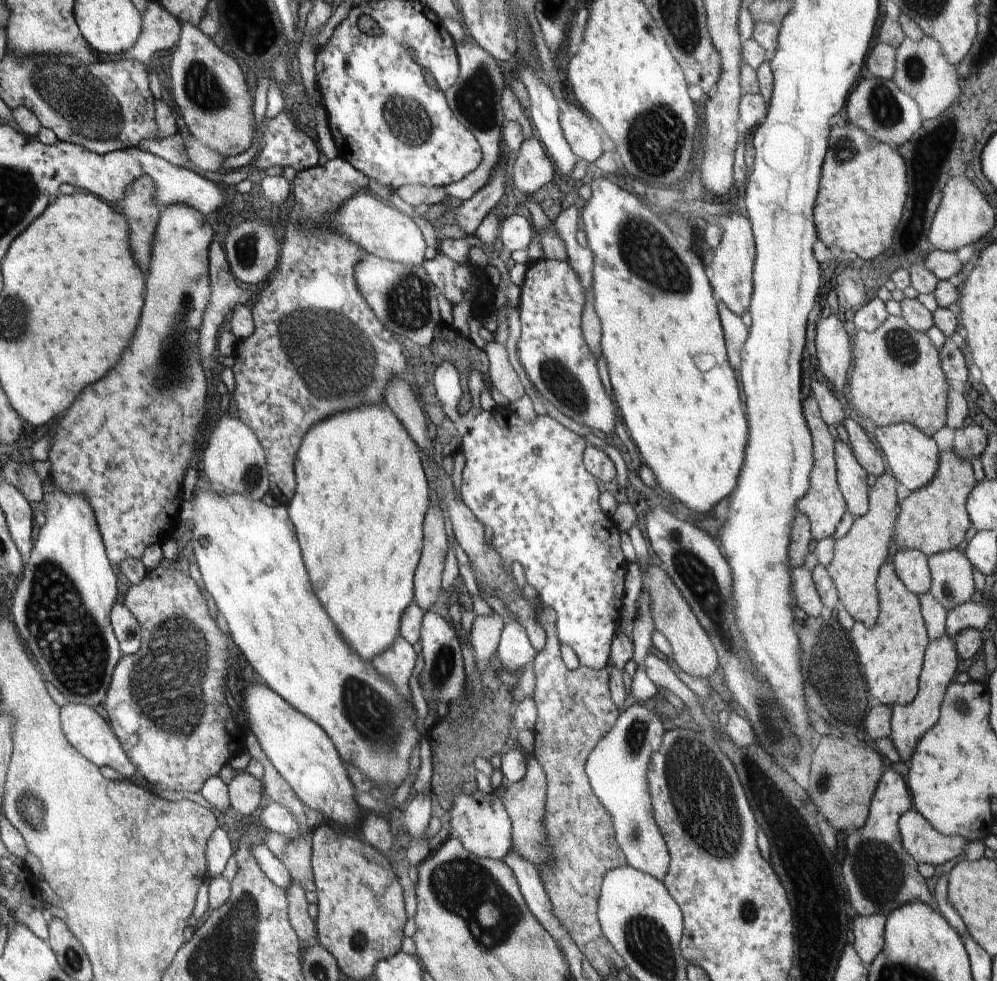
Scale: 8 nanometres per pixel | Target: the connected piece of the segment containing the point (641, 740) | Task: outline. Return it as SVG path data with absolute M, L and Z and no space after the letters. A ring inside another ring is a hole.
M629 702L613 728L597 742L595 750L589 754L585 762L585 774L589 778L589 786L593 794L599 798L601 806L605 806L607 814L613 820L615 840L625 854L627 866L657 878L659 882L669 872L669 852L659 834L659 828L653 820L651 798L647 788L647 764L653 752L659 750L663 742L665 728L661 726L661 716L651 710L649 704Z

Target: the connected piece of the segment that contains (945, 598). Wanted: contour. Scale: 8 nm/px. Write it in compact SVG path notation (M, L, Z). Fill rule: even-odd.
M941 552L937 556L927 558L931 572L931 596L947 610L967 604L977 596L973 588L973 568L967 558L957 552Z

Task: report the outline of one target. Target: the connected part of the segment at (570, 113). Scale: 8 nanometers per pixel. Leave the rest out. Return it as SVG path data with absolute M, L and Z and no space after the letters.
M571 104L559 116L563 138L567 140L571 152L577 156L577 160L595 162L603 154L601 152L601 136L597 134L597 130L591 128L589 120L591 118L581 108L575 108Z

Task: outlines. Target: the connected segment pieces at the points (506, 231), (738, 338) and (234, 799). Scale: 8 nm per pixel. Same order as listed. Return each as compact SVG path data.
M519 214L509 216L499 226L499 240L509 254L511 252L525 252L527 244L533 238L531 228L533 226L527 222L527 218L523 218Z
M717 300L717 312L719 312L719 320L721 320L721 328L725 334L725 350L727 350L727 360L729 366L737 372L741 370L741 348L749 336L749 330L743 326L741 318L735 316L731 310L727 310L727 306L723 302Z
M239 770L239 774L227 784L227 790L229 804L237 814L253 814L259 806L263 806L263 784L245 770Z

